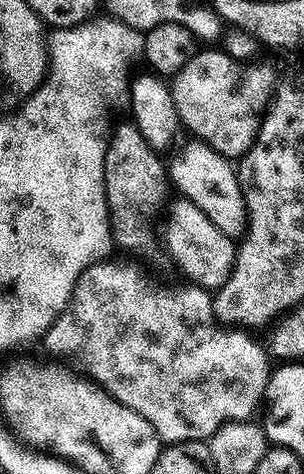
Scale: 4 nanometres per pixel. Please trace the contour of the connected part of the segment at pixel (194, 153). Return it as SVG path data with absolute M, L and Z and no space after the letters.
M190 142L180 151L179 156L169 163L169 179L174 190L176 187L182 198L197 205L197 209L201 209L201 213L205 213L205 217L209 217L209 221L213 221L213 225L217 225L217 229L225 233L225 237L242 240L247 234L247 206L241 193L236 164L217 153L207 143Z

